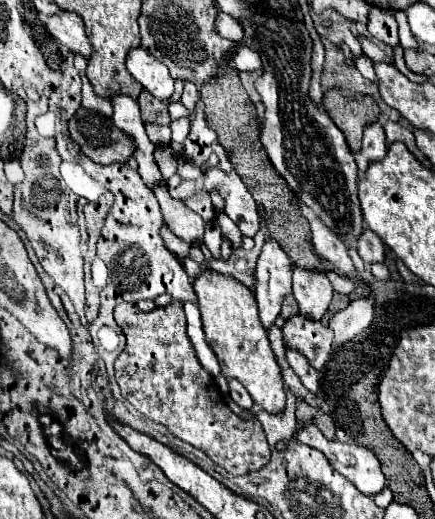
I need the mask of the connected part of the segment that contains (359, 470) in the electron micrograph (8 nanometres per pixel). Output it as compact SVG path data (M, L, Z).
M306 423L298 431L298 441L322 451L330 465L348 481L352 481L358 491L376 495L384 489L384 473L380 471L380 463L370 449L362 445L340 443L336 439L326 439L314 423Z

